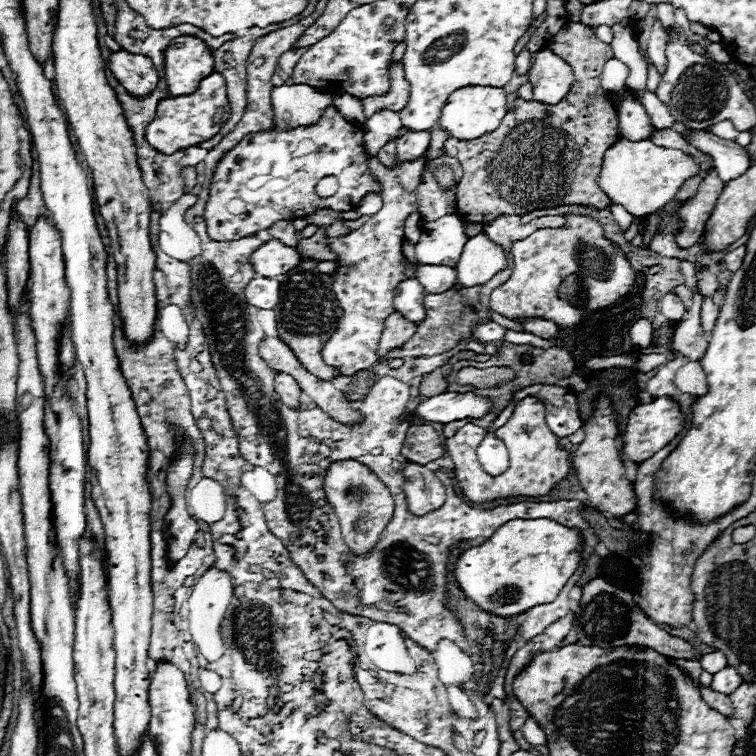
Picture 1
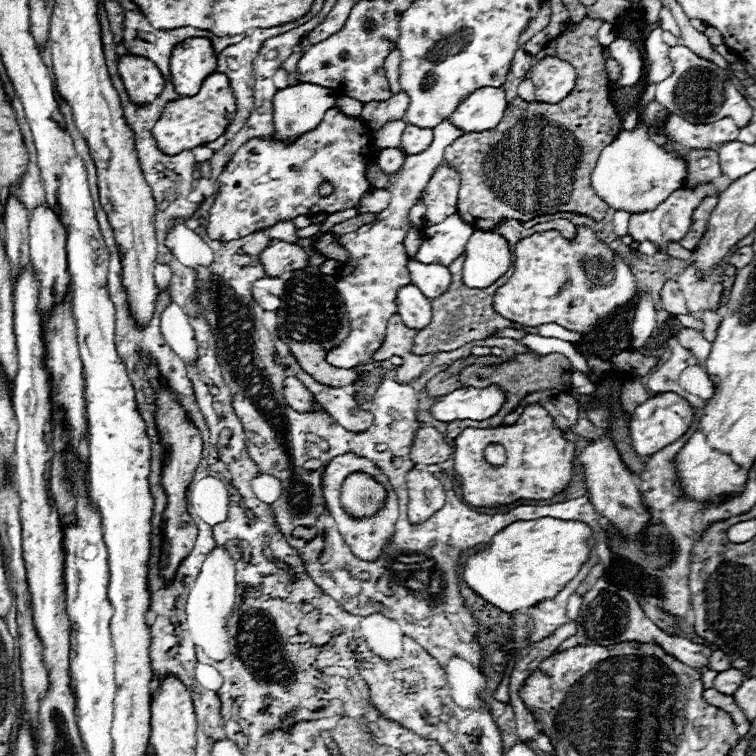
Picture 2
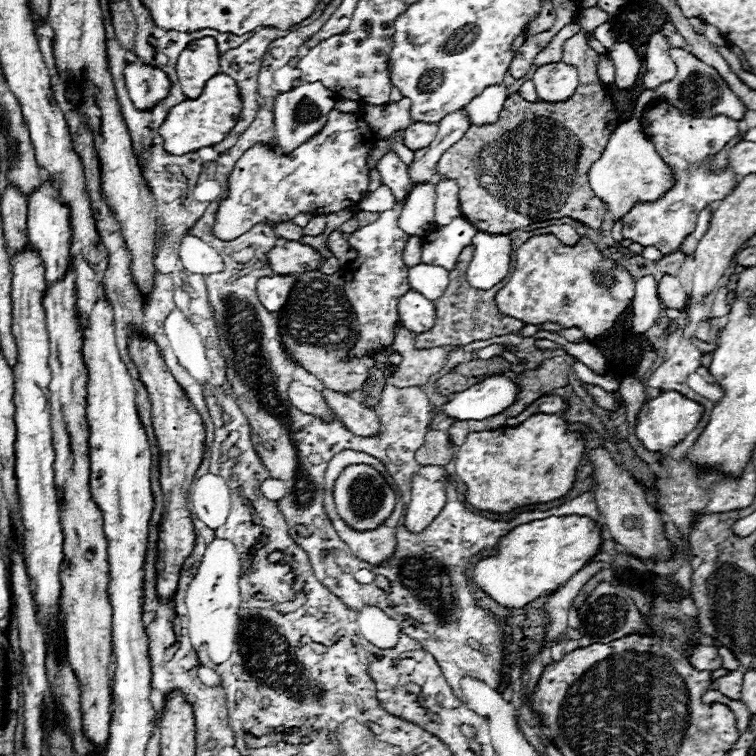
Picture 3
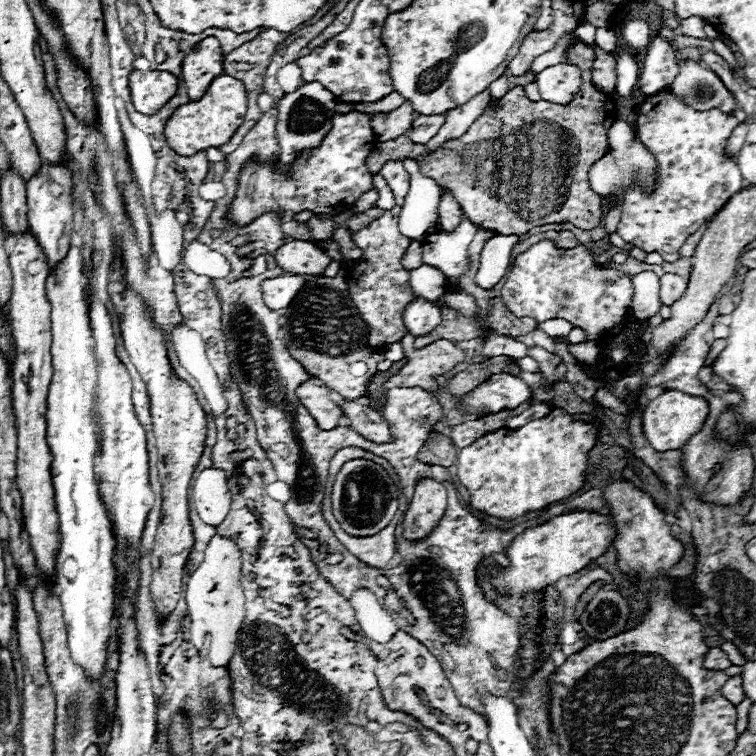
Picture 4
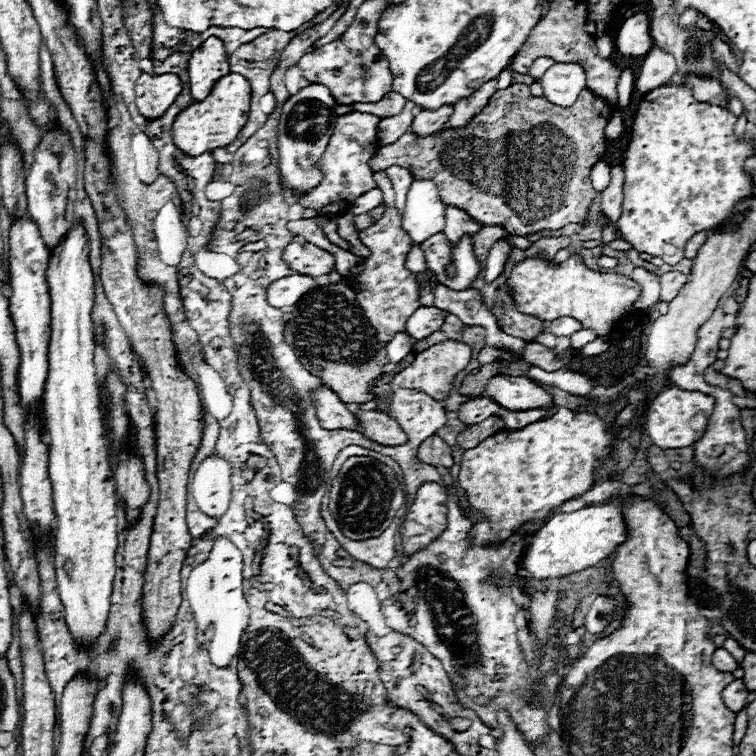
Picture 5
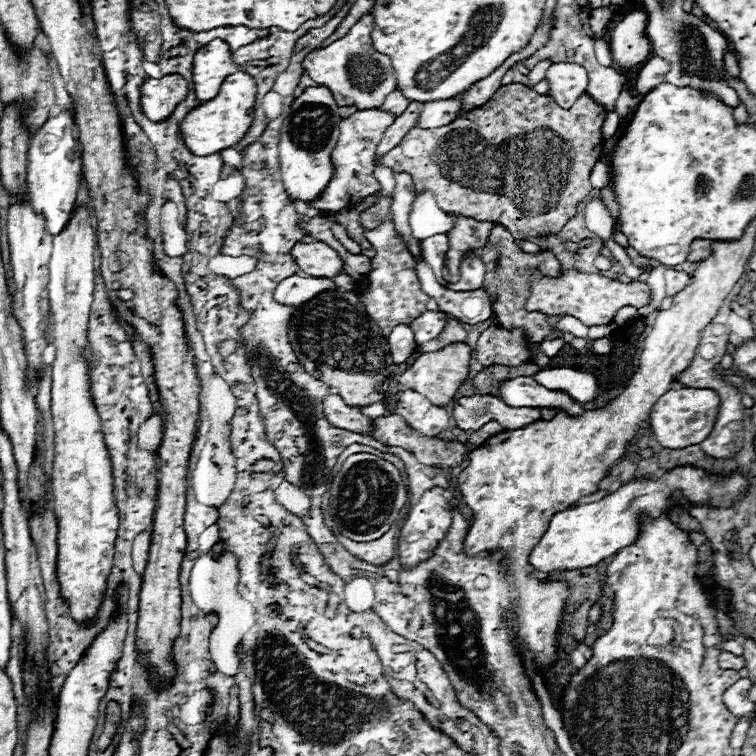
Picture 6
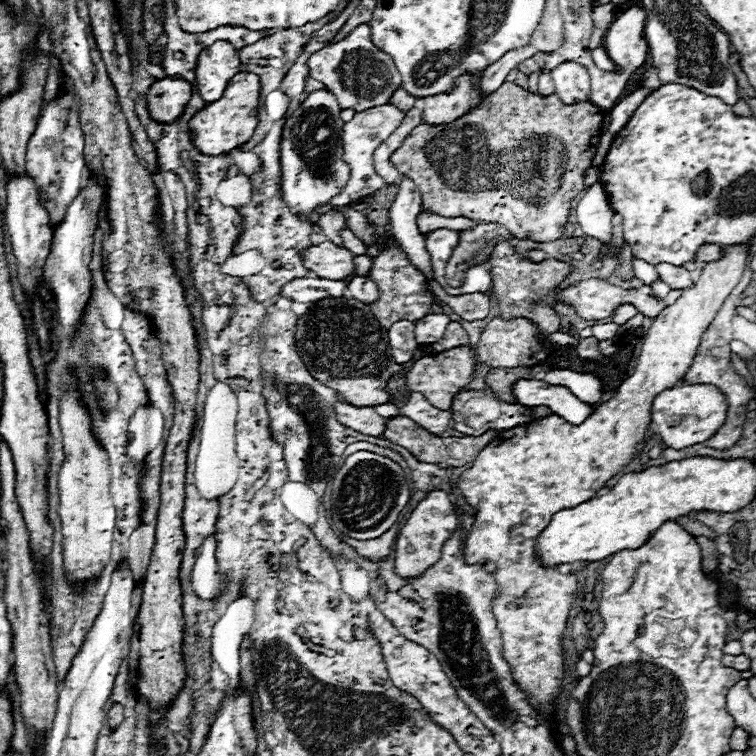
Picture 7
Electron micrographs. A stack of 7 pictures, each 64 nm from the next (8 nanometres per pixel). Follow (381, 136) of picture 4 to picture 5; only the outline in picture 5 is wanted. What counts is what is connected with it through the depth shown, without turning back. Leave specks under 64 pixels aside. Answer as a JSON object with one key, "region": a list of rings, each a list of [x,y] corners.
{"region":[[[406,102],[404,110],[398,116],[384,118],[380,122],[380,128],[378,128],[378,142],[380,142],[380,146],[394,144],[394,140],[398,140],[398,136],[406,134],[410,130],[412,122],[414,122],[416,112],[418,112],[418,106],[414,102]]]}

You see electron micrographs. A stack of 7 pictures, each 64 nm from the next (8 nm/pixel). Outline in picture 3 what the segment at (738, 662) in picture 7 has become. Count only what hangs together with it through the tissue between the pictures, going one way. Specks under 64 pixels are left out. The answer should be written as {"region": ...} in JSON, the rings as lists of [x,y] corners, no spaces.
{"region":[[[698,646],[692,652],[690,662],[698,670],[718,670],[722,666],[722,658],[718,656],[718,648],[716,646]]]}

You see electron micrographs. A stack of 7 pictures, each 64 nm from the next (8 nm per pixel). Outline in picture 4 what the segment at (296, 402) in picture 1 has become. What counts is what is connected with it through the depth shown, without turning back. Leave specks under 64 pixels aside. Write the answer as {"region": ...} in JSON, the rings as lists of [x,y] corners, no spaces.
{"region":[[[302,384],[296,390],[296,394],[300,396],[302,404],[310,410],[310,414],[316,418],[322,430],[336,428],[340,424],[340,418],[344,418],[342,408],[338,408],[338,404],[330,400],[330,390],[326,386]]]}

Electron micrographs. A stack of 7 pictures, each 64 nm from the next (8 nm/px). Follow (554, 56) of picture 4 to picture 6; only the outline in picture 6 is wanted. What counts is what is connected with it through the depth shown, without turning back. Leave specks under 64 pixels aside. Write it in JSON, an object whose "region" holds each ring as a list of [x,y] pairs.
{"region":[[[544,60],[544,62],[538,62],[538,64],[532,68],[532,72],[528,74],[530,86],[538,84],[538,82],[544,78],[544,74],[546,74],[546,70],[548,70],[548,68],[550,68],[550,62],[548,62],[548,60]]]}

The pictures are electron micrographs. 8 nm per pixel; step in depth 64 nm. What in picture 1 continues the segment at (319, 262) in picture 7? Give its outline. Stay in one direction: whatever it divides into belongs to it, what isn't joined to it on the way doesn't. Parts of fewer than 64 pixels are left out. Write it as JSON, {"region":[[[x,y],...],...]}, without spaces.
{"region":[[[272,238],[252,254],[250,262],[258,276],[274,278],[278,274],[286,274],[290,268],[296,268],[302,262],[302,256],[296,248]]]}

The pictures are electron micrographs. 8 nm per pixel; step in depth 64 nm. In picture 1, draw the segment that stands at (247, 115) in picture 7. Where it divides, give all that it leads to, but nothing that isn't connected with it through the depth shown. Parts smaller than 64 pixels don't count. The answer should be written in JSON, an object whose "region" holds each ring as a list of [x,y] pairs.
{"region":[[[212,72],[210,76],[202,78],[196,92],[188,96],[172,96],[158,104],[156,118],[146,128],[146,140],[162,154],[174,154],[182,148],[196,146],[214,138],[222,124],[228,120],[230,114],[230,100],[226,92],[226,80],[222,74]]]}

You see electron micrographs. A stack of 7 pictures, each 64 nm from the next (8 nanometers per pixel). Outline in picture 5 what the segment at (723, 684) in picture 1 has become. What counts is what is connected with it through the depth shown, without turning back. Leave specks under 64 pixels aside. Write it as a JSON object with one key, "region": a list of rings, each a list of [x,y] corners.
{"region":[[[742,678],[730,682],[730,684],[722,690],[724,704],[726,704],[732,712],[740,712],[740,710],[746,706],[746,692],[748,692],[748,690],[746,690]]]}

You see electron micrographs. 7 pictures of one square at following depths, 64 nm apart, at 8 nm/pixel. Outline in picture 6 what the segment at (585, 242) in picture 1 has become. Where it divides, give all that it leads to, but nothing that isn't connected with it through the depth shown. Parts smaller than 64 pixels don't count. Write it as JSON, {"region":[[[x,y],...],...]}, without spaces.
{"region":[[[568,272],[560,278],[540,278],[536,276],[532,282],[532,294],[526,302],[526,310],[538,310],[548,316],[568,312],[570,316],[578,318],[586,326],[594,324],[610,324],[616,316],[616,312],[624,306],[634,306],[642,308],[652,302],[650,288],[644,282],[630,282],[630,284],[620,284],[616,280],[610,280],[600,274],[578,274],[578,272]]]}

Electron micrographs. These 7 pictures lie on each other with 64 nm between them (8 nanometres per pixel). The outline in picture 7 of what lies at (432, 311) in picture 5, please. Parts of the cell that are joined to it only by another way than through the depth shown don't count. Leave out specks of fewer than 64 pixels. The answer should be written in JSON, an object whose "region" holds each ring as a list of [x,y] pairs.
{"region":[[[426,314],[422,320],[416,322],[416,342],[426,346],[444,338],[446,326],[450,324],[450,316],[446,314]]]}

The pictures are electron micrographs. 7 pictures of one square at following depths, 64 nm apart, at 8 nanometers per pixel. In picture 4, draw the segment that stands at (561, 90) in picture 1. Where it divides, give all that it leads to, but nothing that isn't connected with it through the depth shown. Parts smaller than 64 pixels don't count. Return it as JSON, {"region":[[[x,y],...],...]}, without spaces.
{"region":[[[562,62],[536,74],[536,84],[542,100],[554,104],[570,104],[582,84],[582,72],[578,66]]]}

